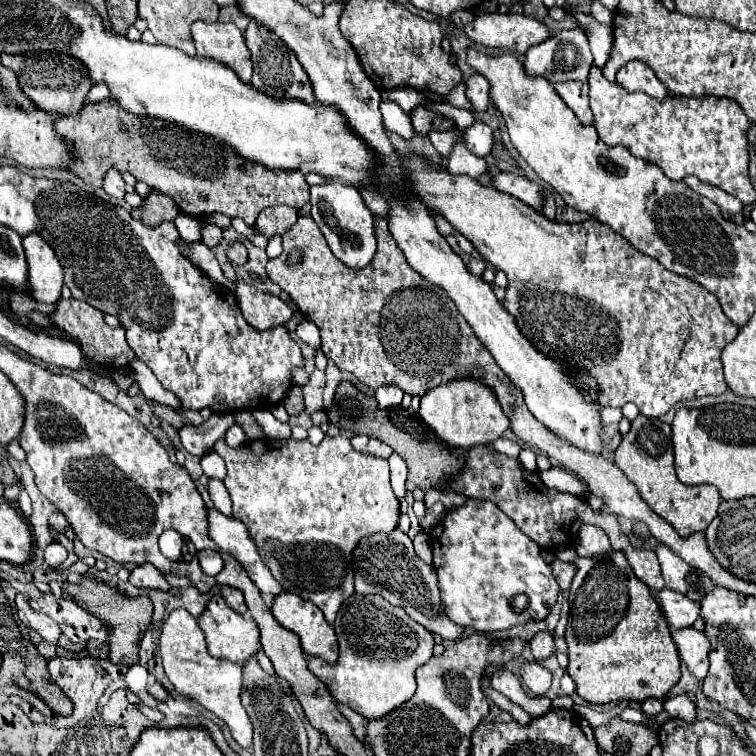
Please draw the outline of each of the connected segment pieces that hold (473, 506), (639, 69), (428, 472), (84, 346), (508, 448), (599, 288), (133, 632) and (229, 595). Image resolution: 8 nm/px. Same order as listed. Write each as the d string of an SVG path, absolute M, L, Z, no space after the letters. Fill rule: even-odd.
M467 498L463 506L447 510L439 524L431 528L429 540L433 546L433 566L439 576L441 600L447 606L447 616L459 626L471 626L477 632L499 632L515 624L545 620L551 606L557 602L559 586L551 566L541 556L541 548L491 500Z
M631 60L617 72L617 82L627 92L645 92L651 98L665 102L667 98L675 98L675 94L655 76L655 72L649 66L643 66L643 62Z
M341 382L335 390L335 400L333 406L325 410L329 422L341 430L349 430L353 434L367 434L373 438L381 438L383 442L387 442L393 452L397 452L409 468L409 476L407 476L407 490L413 492L415 488L421 490L429 490L435 486L435 482L445 480L449 474L457 474L463 464L465 464L465 454L467 450L463 448L451 448L451 446L443 446L443 444L435 444L435 436L427 430L427 426L423 426L423 420L417 416L417 412L413 408L387 408L387 410L379 410L377 402L373 396L367 396L363 392L359 392L351 382Z
M61 298L57 302L55 312L51 312L47 318L49 318L49 322L53 326L65 330L81 346L81 350L85 352L87 358L91 358L91 360L95 360L99 364L125 368L135 360L135 352L131 350L131 346L125 340L125 330L121 326L117 326L117 328L107 326L105 320L103 320L103 312L99 312L97 308L93 308L93 306L85 304L85 302L79 302L75 298L69 298L69 300Z
M505 438L495 440L495 442L493 442L493 446L497 448L497 452L507 454L507 456L511 456L511 458L517 458L517 456L519 456L519 452L521 452L521 446L519 446L517 442L513 442L513 440L505 440Z
M417 154L403 160L403 166L409 170L409 188L427 202L429 210L441 212L457 232L473 242L487 262L507 274L509 284L503 308L515 318L521 334L545 356L555 360L571 358L597 380L601 390L599 406L621 408L633 402L643 416L657 418L683 400L719 396L727 390L719 356L737 336L739 328L723 314L715 294L667 270L595 218L581 224L547 220L521 200L481 186L469 176L453 176L447 170L429 166L429 162ZM589 312L605 312L615 324L605 324L605 314Z
M81 576L77 582L69 582L69 580L63 582L63 594L73 598L81 608L85 608L89 614L93 614L103 624L107 624L107 628L109 628L107 646L109 646L111 662L131 666L139 660L139 640L141 640L141 634L147 630L151 612L153 612L153 606L151 606L151 602L147 602L147 598L143 598L143 596L129 598L129 596L121 594L117 588L113 588L93 576Z
M221 586L221 596L225 598L225 602L239 614L247 612L247 606L245 606L245 600L243 600L243 594L237 590L237 588L231 588L231 586Z

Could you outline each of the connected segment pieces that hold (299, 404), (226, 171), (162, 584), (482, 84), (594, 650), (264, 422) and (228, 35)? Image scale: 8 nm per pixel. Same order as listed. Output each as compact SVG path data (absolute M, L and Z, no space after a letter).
M291 386L287 392L289 392L289 394L285 396L285 402L287 402L287 412L289 412L289 414L299 414L301 410L305 410L305 404L303 404L303 394L299 392L299 386Z
M115 98L87 104L75 116L57 118L55 132L77 150L69 172L83 182L101 188L107 168L115 168L119 174L129 172L139 182L173 198L181 214L203 216L219 212L253 226L257 214L267 206L287 204L301 208L309 202L309 184L299 170L269 170L263 164L241 158L231 146L207 134L191 134L191 130L165 124L159 118L133 116Z
M141 564L141 566L135 566L135 568L131 570L129 582L131 582L135 588L169 590L169 584L167 584L167 580L163 578L163 574L161 574L155 566L151 566L151 564Z
M473 74L467 82L467 98L473 102L475 110L487 110L489 106L489 82L481 74Z
M573 548L555 550L555 556L563 562L573 562L577 574L569 588L569 622L565 630L569 666L567 674L573 678L577 686L577 694L589 704L607 704L615 700L637 700L643 702L647 698L665 700L667 692L679 682L679 654L671 640L671 632L663 616L659 614L659 606L655 606L655 598L651 590L643 586L631 574L631 568L615 568L615 564L607 558L581 558Z
M261 408L261 410L253 410L253 416L255 420L261 424L261 428L265 430L265 434L269 438L275 438L275 440L285 440L291 436L291 426L289 424L283 424L279 422L267 408Z
M195 22L191 24L197 56L213 58L229 66L241 82L251 80L251 58L245 46L245 38L235 24L221 22Z

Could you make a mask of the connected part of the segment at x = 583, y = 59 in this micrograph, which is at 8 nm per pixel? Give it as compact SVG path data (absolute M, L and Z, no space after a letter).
M579 28L559 30L555 36L551 36L545 42L533 46L527 52L527 56L525 56L527 74L545 76L553 84L555 82L563 82L563 80L581 80L581 82L587 82L591 66L593 66L593 54L589 50L587 36Z

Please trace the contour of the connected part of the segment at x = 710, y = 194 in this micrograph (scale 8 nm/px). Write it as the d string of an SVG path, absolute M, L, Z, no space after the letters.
M687 176L683 182L685 182L689 188L693 188L695 192L699 192L701 196L709 198L711 202L715 202L723 212L737 214L737 212L743 210L743 204L739 202L739 198L735 198L735 196L731 196L731 194L719 190L719 188L713 188L713 186L709 186L709 184L703 184L703 182L697 180L695 176Z

